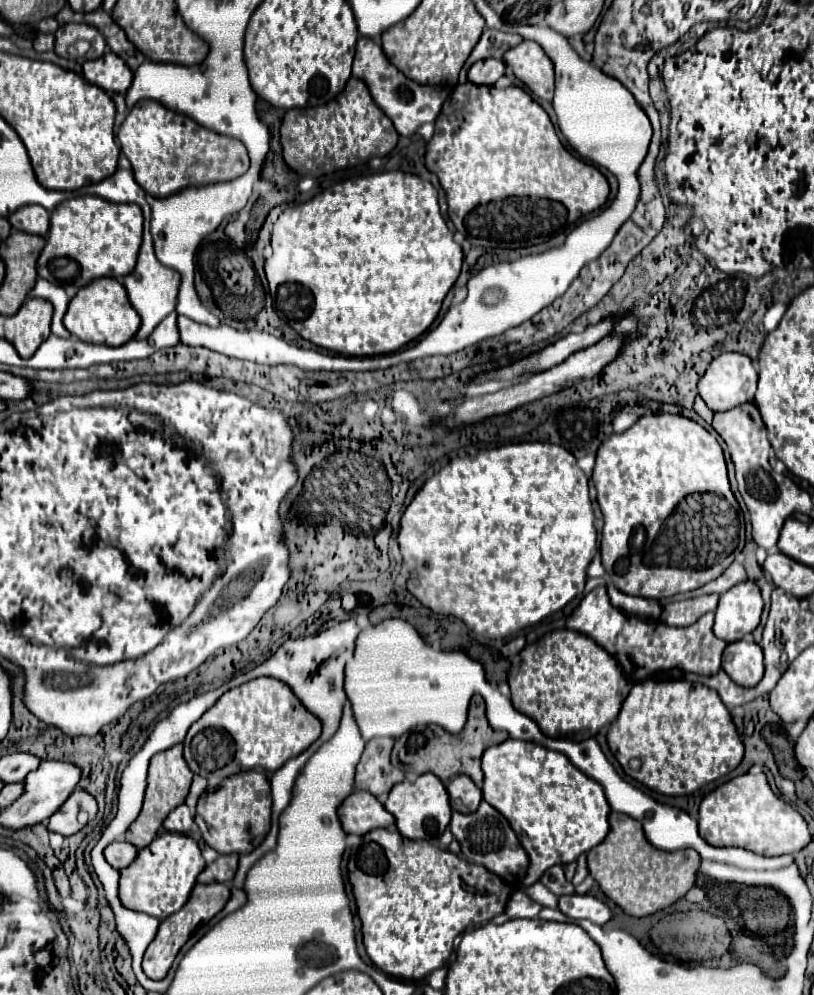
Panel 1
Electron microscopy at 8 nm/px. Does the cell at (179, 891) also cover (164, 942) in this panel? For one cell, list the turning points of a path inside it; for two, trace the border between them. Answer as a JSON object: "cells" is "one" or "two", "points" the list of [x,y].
{"cells":"two","points":[[161,921],[169,918],[172,914],[178,913],[186,905],[197,883]]}

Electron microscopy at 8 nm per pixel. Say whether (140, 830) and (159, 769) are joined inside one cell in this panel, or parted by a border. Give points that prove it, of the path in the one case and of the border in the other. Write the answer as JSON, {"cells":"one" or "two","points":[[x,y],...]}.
{"cells":"one","points":[[153,781]]}

